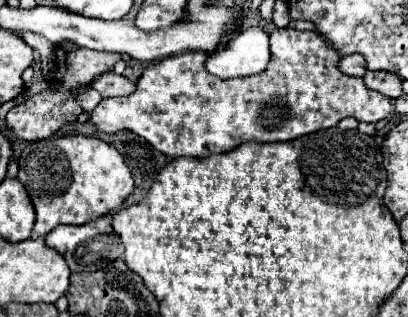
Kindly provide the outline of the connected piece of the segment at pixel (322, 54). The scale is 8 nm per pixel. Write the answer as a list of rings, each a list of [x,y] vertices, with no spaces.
[[[292,28],[274,30],[270,36],[270,52],[272,58],[264,74],[230,80],[220,80],[206,72],[206,54],[184,52],[178,56],[168,56],[142,72],[134,94],[126,98],[102,100],[90,114],[90,120],[102,134],[118,134],[120,130],[134,132],[168,158],[206,158],[210,154],[230,152],[244,142],[288,142],[310,132],[332,128],[346,116],[372,124],[390,116],[392,100],[366,88],[362,78],[342,74],[338,70],[340,54],[330,48],[318,32],[298,32]]]

